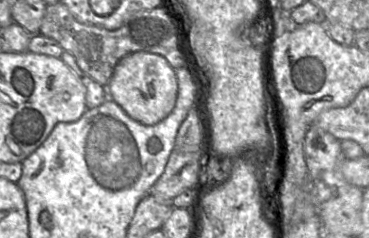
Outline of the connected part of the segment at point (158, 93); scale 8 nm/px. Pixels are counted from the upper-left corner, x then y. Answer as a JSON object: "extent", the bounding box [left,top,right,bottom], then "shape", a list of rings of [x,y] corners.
{"extent":[107,52,176,125],"shape":[[[149,52],[132,53],[117,63],[107,84],[107,93],[130,118],[144,125],[154,125],[164,120],[176,105],[176,70],[161,55]]]}

